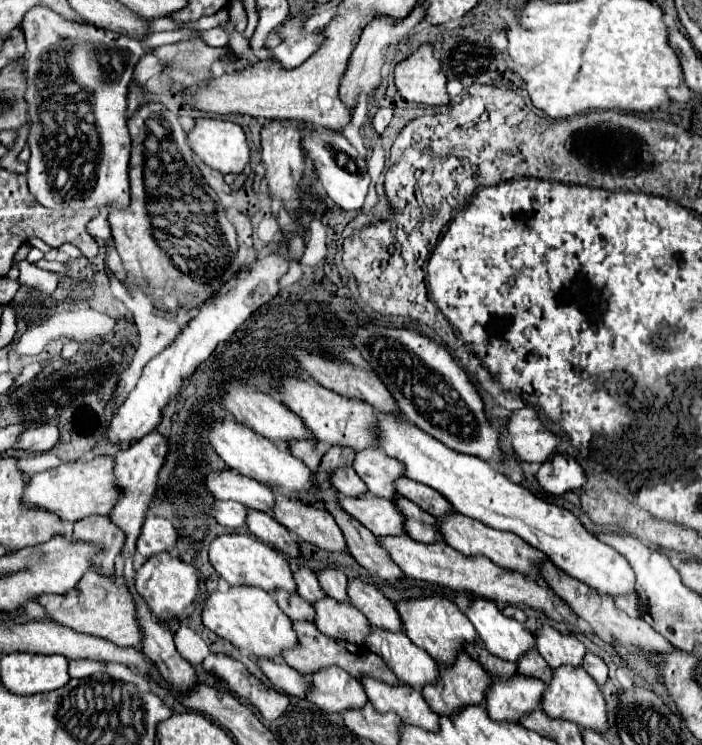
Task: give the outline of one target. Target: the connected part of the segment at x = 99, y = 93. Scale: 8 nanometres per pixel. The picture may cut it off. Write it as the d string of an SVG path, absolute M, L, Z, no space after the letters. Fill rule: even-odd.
M35 6L21 26L27 40L27 104L29 104L29 190L39 204L59 212L77 212L93 206L127 206L129 204L129 150L131 138L127 130L127 92L135 64L145 46L141 40L61 18L57 12Z

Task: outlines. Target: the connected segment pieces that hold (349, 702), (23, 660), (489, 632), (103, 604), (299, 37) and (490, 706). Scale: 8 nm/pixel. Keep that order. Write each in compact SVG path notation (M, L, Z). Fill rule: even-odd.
M325 668L311 674L313 690L309 700L315 702L323 712L347 712L361 710L369 702L363 684L349 676L341 668Z
M13 652L11 656L1 658L1 682L13 694L39 694L49 692L65 686L69 682L67 674L67 660L59 654L27 654L27 652Z
M475 598L467 618L475 626L485 648L501 660L519 662L521 656L535 648L535 636L527 632L521 622L503 616L493 600Z
M89 570L83 576L83 582L77 586L77 592L53 596L53 602L51 602L51 596L47 594L39 596L37 600L47 608L49 616L55 622L65 624L77 632L111 640L117 646L139 646L143 640L143 630L137 622L137 604L123 578Z
M295 14L295 16L287 16L273 30L273 34L281 38L281 44L269 48L269 58L279 62L281 68L285 70L291 70L303 64L323 44L323 28L307 32L305 24L307 24L307 16Z
M493 676L493 686L489 688L489 698L485 708L491 720L495 722L519 722L523 716L541 708L539 702L543 700L543 692L545 692L545 684L541 680L531 680L525 676L515 676L515 680L495 680Z

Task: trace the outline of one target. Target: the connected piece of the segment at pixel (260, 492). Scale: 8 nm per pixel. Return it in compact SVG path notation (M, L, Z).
M235 470L215 472L205 478L205 484L207 488L211 488L217 500L241 502L247 508L259 512L271 512L271 508L275 506L275 496L269 488L263 488L263 484L239 476Z

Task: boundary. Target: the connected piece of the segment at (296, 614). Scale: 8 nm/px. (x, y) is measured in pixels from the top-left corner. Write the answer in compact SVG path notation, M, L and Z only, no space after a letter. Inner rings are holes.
M275 592L275 600L279 608L293 620L305 620L305 622L315 622L315 608L307 604L299 594L287 596L287 592Z

